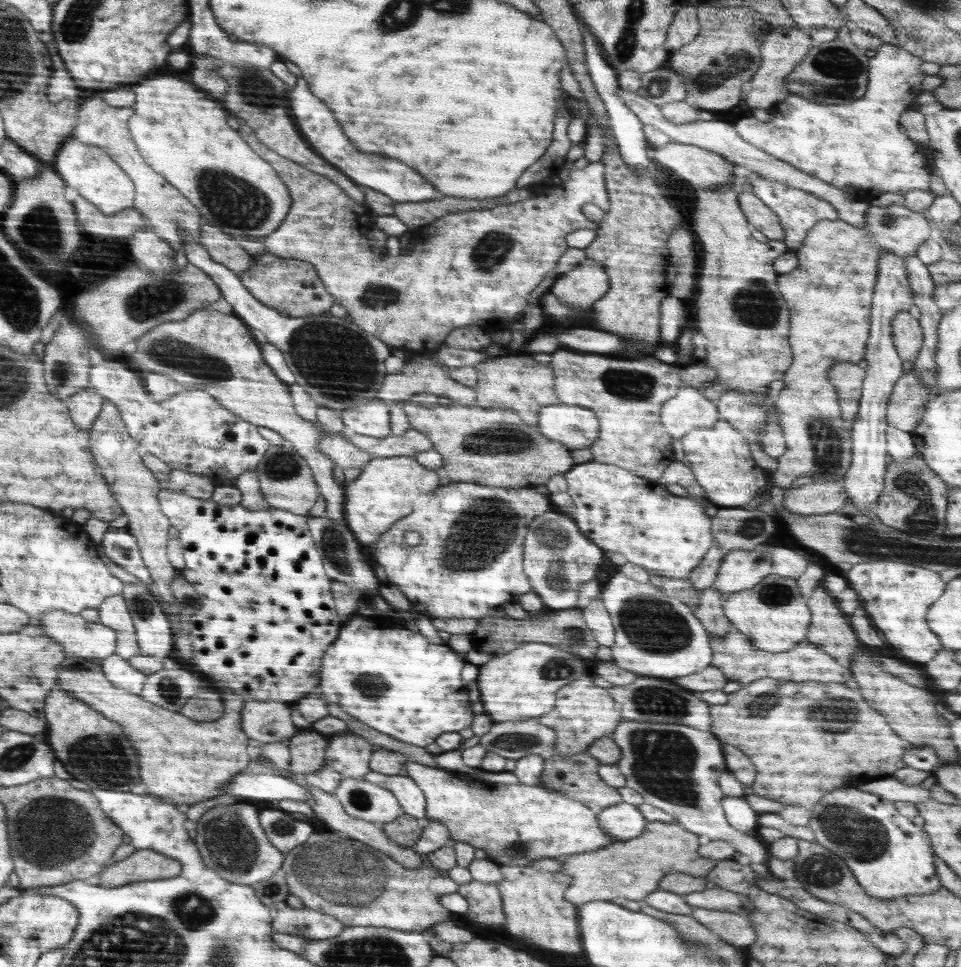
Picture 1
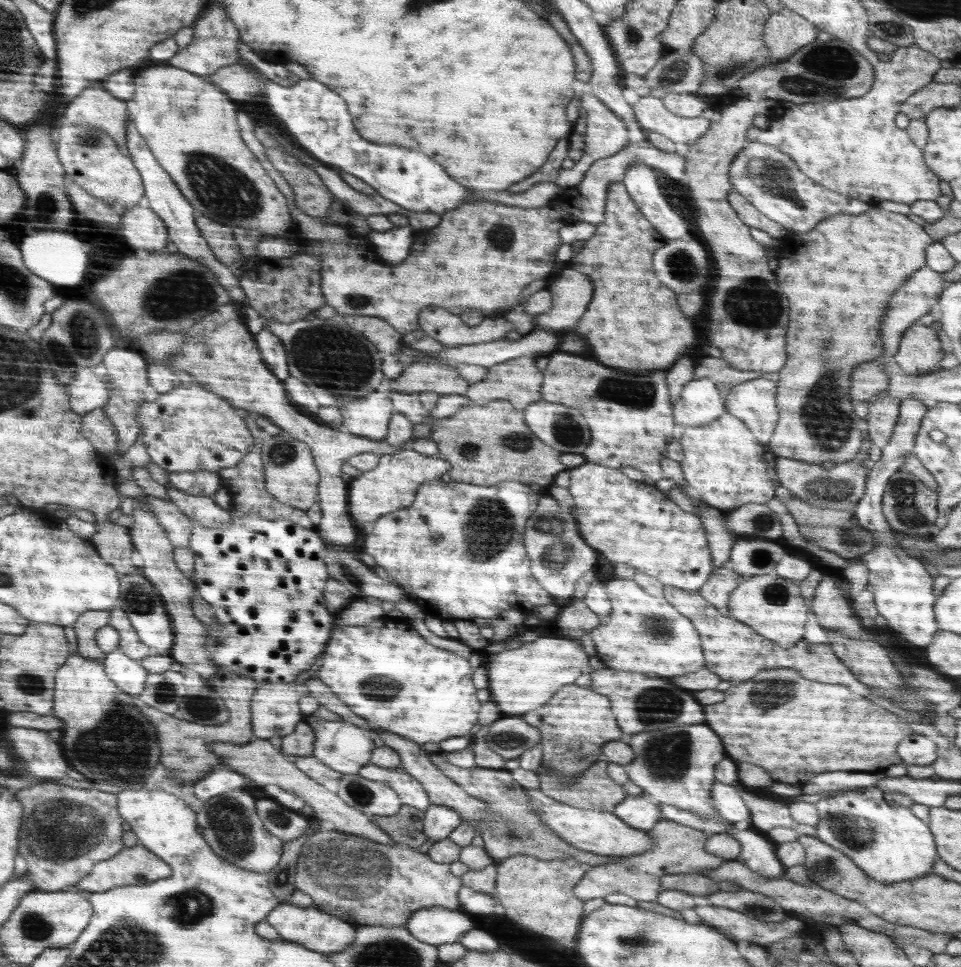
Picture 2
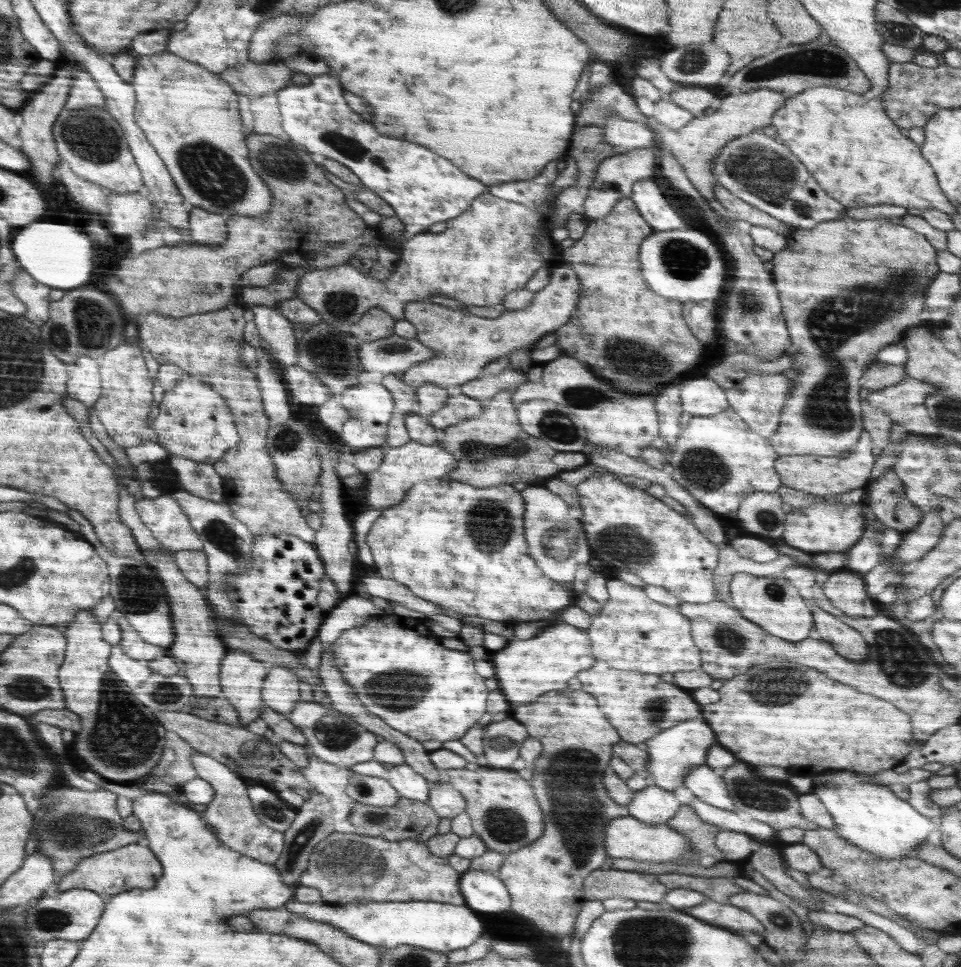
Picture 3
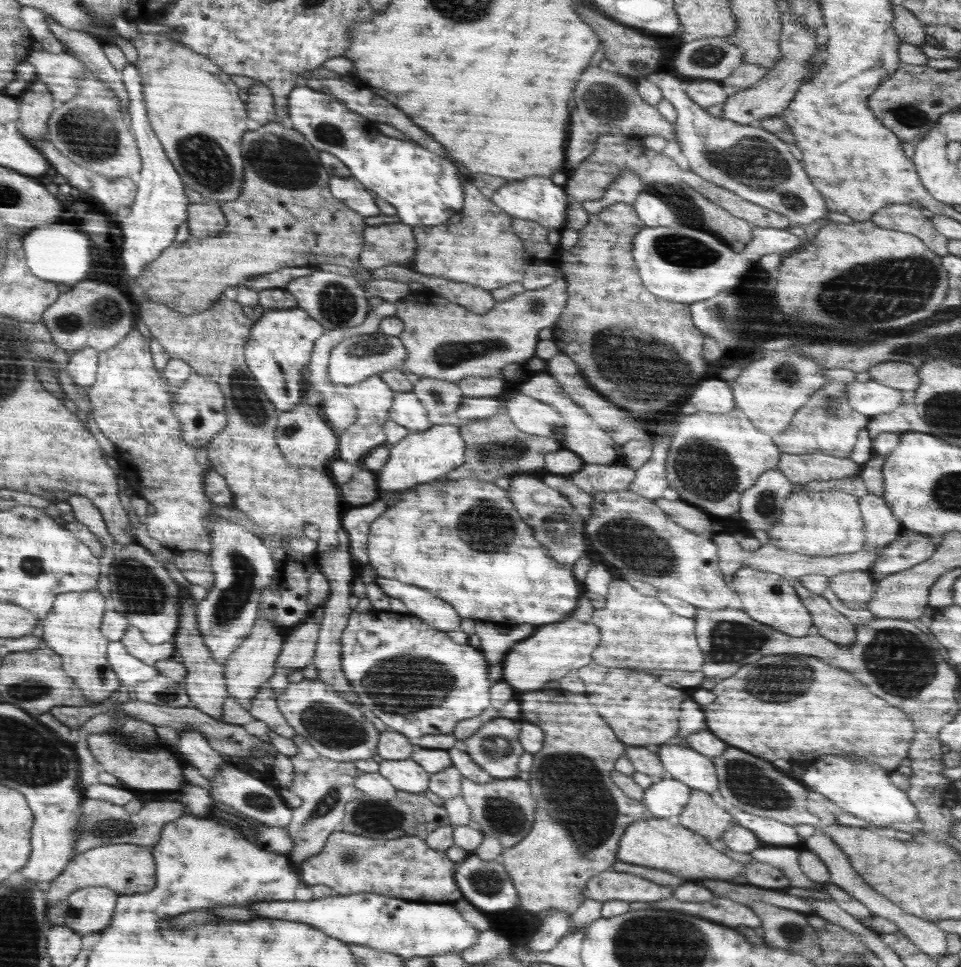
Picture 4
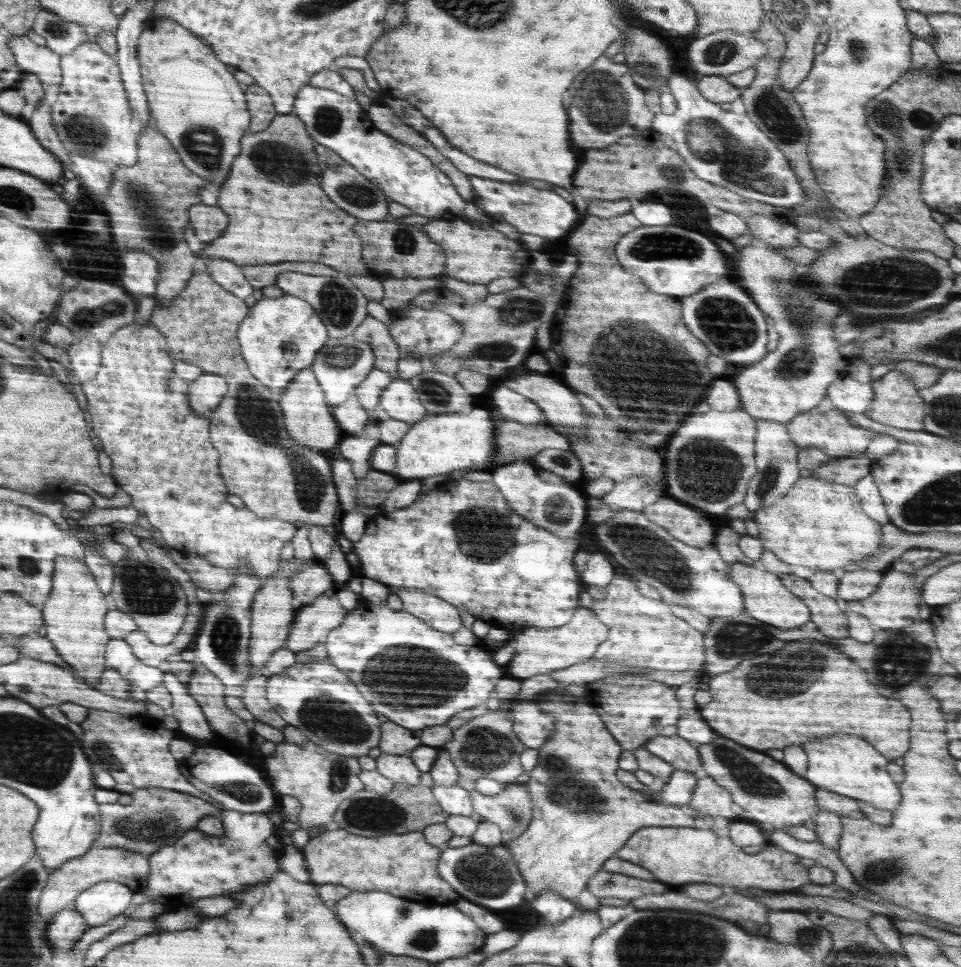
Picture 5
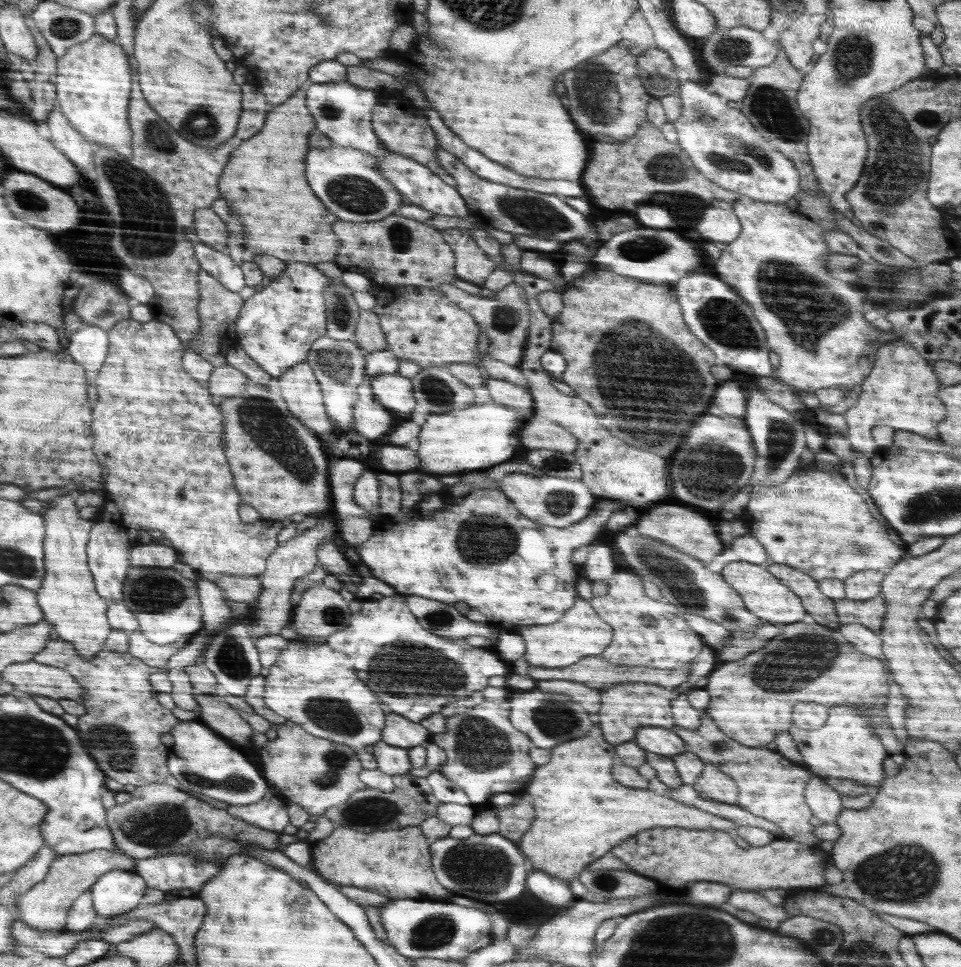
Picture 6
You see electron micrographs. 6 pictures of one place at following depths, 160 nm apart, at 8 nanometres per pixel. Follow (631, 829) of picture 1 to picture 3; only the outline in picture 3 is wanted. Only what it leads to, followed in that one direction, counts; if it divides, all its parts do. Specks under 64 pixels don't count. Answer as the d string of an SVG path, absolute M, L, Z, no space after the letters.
M650 785L634 793L632 802L627 804L629 815L646 824L666 824L681 807L681 800L674 791L664 790L656 785Z

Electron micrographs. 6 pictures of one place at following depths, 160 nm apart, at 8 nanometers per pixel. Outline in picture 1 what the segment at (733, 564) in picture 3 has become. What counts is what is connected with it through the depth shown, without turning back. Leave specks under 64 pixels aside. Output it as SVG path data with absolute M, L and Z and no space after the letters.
M706 587L699 592L699 605L693 615L702 623L708 634L724 636L734 629L723 609L723 596L718 589Z

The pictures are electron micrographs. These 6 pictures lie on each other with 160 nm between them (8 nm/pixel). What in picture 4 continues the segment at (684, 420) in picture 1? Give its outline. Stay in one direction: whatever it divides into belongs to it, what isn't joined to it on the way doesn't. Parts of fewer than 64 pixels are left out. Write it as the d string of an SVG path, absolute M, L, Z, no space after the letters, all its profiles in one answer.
M706 378L700 382L691 392L688 402L694 404L696 410L709 413L727 413L735 407L733 390L720 378Z

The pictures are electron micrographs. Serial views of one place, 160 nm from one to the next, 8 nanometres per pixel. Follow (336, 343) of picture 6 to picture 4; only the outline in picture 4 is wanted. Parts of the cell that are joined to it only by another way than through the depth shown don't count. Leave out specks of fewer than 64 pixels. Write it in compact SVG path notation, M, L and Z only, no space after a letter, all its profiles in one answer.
M380 330L371 334L356 335L344 339L332 348L327 377L334 386L356 384L390 369L403 369L402 364L406 358L408 358L408 352L398 336L384 334Z

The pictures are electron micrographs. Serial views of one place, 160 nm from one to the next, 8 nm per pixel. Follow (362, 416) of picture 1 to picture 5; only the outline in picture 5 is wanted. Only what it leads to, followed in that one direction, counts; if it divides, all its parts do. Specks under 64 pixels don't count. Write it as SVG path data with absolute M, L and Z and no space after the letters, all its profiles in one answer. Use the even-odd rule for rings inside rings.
M375 366L368 373L368 376L356 387L356 396L359 398L360 404L363 404L363 407L372 414L369 419L369 424L379 424L374 413L374 407L379 403L382 392L391 383L391 374ZM350 436L346 440L340 440L336 448L340 448L340 452L344 454L344 458L349 460L352 465L354 476L357 480L364 478L370 471L371 455L374 450L382 443L382 439L363 436Z

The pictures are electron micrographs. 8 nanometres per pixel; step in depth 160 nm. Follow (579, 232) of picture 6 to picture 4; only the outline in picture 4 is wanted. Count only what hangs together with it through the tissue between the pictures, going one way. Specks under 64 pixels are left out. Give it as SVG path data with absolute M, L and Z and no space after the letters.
M546 176L528 177L518 181L509 181L500 186L490 197L490 200L500 208L505 210L510 217L537 222L540 226L550 230L562 230L567 220L566 210L567 194L563 186L556 185Z

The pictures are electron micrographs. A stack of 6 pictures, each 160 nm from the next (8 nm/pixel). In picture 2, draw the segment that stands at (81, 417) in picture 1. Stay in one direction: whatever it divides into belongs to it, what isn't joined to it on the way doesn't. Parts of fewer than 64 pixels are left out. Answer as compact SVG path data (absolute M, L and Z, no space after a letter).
M91 368L78 371L66 390L70 394L71 408L84 416L91 410L103 407L109 399L109 390Z

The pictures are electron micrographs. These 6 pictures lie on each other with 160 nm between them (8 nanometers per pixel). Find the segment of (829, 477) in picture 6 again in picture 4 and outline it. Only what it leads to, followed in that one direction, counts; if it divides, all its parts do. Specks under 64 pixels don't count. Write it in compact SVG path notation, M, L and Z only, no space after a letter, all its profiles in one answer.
M841 490L793 491L785 500L782 516L767 530L769 543L778 548L812 557L852 554L866 544L859 499Z

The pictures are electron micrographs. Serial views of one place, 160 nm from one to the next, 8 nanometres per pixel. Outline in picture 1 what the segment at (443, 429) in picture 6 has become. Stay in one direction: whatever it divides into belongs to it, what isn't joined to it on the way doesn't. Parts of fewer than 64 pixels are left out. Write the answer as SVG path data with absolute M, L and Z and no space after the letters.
M415 457L371 459L360 475L345 486L348 492L344 503L345 521L360 546L372 544L396 520L410 515L418 500L439 487L439 480L435 470L422 466Z

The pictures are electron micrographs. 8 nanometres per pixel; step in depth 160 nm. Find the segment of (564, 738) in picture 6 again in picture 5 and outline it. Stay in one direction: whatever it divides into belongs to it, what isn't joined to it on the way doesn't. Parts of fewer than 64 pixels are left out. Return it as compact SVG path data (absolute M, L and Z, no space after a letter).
M516 702L512 708L514 732L528 748L540 748L554 732L554 718L540 710L536 702Z

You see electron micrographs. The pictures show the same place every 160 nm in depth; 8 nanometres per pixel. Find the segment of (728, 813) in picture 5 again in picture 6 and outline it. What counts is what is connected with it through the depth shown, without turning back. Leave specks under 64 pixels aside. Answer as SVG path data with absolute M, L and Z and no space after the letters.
M705 764L702 774L693 784L694 790L702 798L734 805L739 795L737 784L732 777L718 770L719 768L714 764Z

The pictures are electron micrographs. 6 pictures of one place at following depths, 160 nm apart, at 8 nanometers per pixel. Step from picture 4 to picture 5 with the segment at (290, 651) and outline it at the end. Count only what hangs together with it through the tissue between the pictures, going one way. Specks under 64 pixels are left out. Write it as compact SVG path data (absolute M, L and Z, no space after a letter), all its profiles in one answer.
M335 591L321 594L309 605L298 605L285 646L294 654L324 642L331 630L342 624L347 613Z

